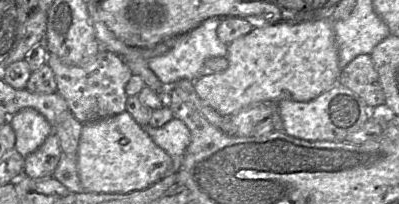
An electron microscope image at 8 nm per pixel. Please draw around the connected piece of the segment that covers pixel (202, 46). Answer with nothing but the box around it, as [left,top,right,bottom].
[148,16,228,87]

